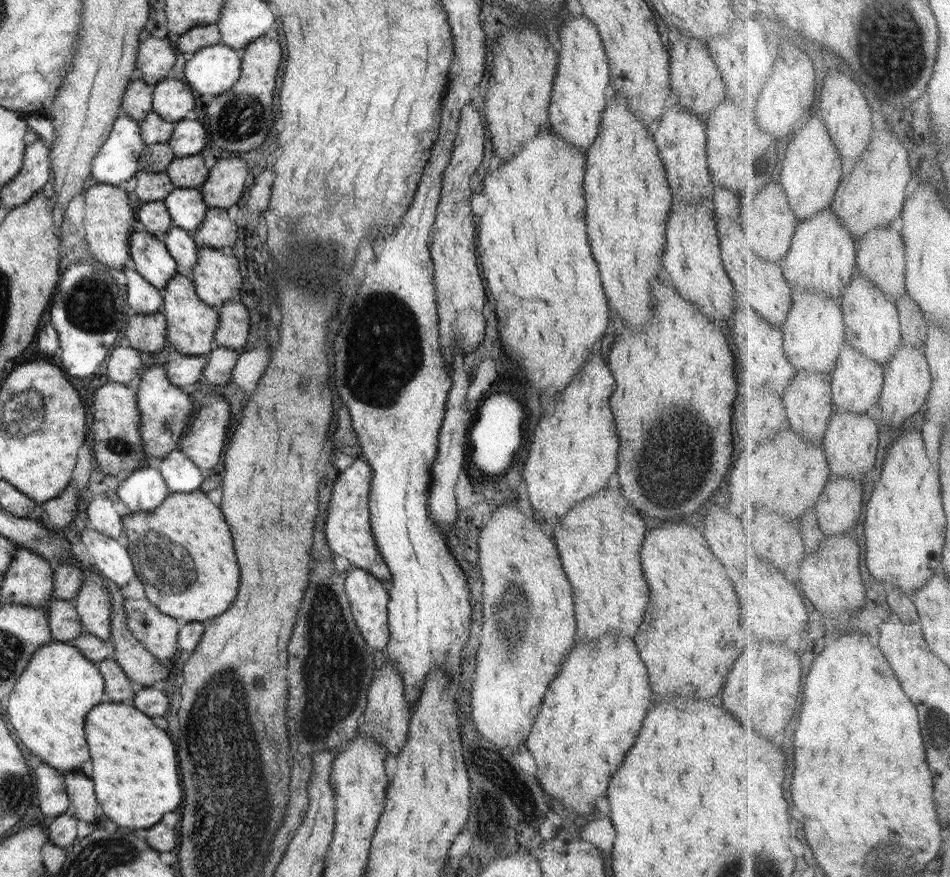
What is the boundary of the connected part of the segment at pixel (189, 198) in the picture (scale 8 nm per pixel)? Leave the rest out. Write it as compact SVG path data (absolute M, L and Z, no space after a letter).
M174 187L163 200L174 226L193 234L202 225L209 206L199 189Z

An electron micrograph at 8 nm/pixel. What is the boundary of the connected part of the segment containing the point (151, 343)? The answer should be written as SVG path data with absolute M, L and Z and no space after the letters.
M156 312L148 315L136 313L129 317L126 338L130 341L130 347L140 352L152 352L153 354L169 347L167 320L164 313Z

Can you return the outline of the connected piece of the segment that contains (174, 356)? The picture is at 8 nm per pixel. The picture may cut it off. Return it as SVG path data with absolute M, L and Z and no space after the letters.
M172 351L163 366L166 368L168 380L181 387L199 382L206 361L208 358L203 356L190 356Z

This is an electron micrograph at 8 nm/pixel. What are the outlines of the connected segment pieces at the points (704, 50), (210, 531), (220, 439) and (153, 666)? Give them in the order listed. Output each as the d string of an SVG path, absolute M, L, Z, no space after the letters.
M678 34L678 40L674 47L669 48L670 54L670 88L674 90L673 98L682 105L682 109L688 109L690 113L696 113L698 117L704 117L710 113L716 105L725 99L726 87L722 80L721 69L710 57L709 46L700 39L690 37L688 34Z
M207 492L172 493L154 510L125 515L122 522L124 542L138 575L125 587L127 597L147 597L160 612L172 618L187 620L188 623L178 633L177 642L184 652L192 652L205 631L202 622L224 614L234 602L240 586L240 572L234 556L232 536L221 508L210 501Z
M223 395L210 406L196 412L182 436L182 452L207 473L220 460L230 432L230 406Z
M102 576L102 582L108 588L110 604L112 604L112 609L110 609L110 612L112 612L110 613L110 616L112 616L112 619L110 619L110 642L115 648L113 652L114 660L122 667L130 680L146 687L152 687L154 683L160 682L168 676L168 668L166 668L165 662L158 660L149 650L146 650L146 647L139 640L136 640L132 631L128 629L128 619L126 619L126 611L124 611L124 597L122 597L118 585L104 576Z

